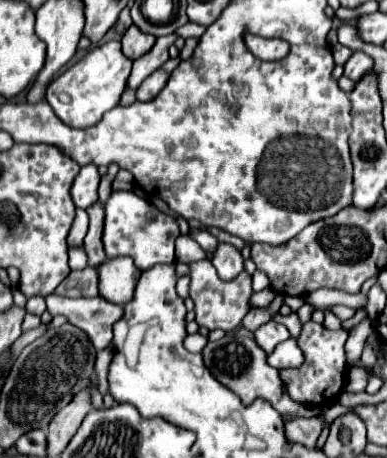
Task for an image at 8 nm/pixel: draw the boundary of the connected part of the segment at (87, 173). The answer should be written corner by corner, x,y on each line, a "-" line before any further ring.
83,165
79,175
75,177
75,183
71,187
71,197
75,207
87,209
91,203
97,201
97,187
99,187
101,175
97,165

